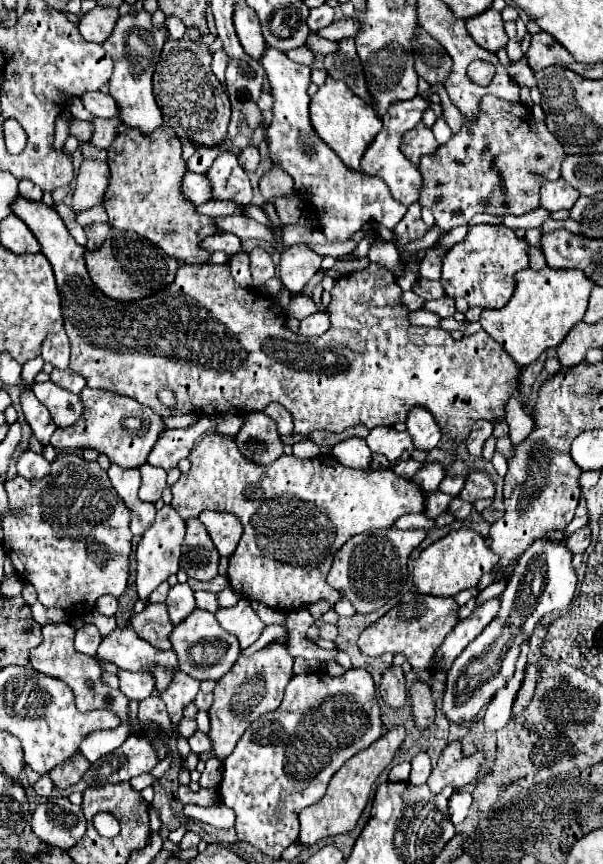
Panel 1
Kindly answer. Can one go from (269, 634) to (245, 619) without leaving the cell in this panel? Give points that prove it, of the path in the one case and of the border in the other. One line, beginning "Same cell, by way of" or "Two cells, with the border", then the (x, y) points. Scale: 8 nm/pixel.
Two cells, with the border (242, 650), (249, 648), (254, 642), (256, 642), (259, 639), (266, 625)

